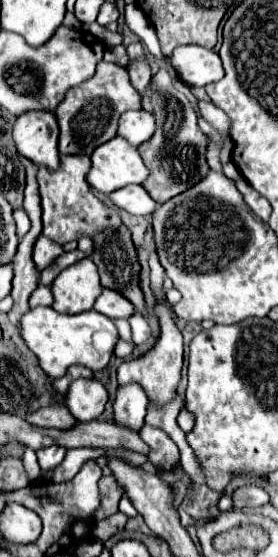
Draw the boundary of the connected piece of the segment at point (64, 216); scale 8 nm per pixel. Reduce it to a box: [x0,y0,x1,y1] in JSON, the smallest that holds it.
[38,154,122,244]

